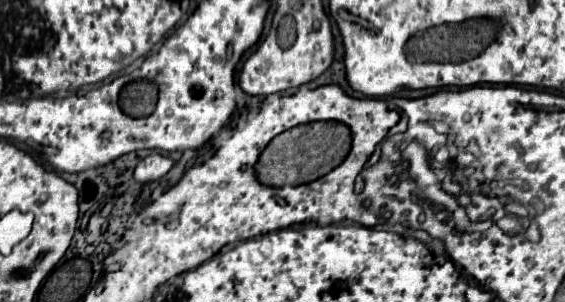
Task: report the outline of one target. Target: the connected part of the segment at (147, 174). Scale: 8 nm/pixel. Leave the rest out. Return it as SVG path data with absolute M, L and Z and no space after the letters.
M150 154L146 158L142 158L134 170L134 178L138 182L152 182L152 180L158 180L162 178L170 168L172 168L172 160L162 156L162 154Z

